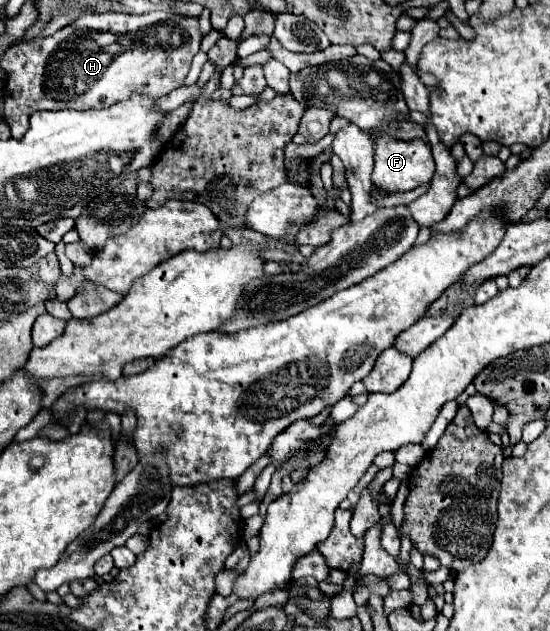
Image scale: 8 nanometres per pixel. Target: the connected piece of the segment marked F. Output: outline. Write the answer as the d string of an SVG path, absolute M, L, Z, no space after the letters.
M383 136L375 142L375 170L373 170L373 186L383 188L387 192L409 192L433 178L435 162L431 156L431 148L423 140L401 142L391 136Z

